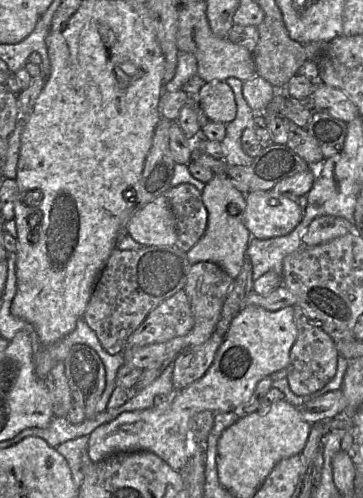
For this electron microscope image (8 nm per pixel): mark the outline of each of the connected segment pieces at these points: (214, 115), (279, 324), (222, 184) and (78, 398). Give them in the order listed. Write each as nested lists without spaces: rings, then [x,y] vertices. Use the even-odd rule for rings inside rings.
[[[214,81],[214,82],[206,82],[201,89],[199,90],[198,94],[196,95],[196,97],[191,97],[191,98],[195,98],[195,102],[199,108],[199,110],[204,114],[204,116],[209,120],[209,121],[213,121],[213,122],[218,122],[218,123],[223,123],[223,124],[228,124],[229,122],[233,121],[236,117],[237,114],[237,105],[236,105],[236,101],[235,101],[235,96],[234,93],[232,91],[232,89],[224,82],[224,81]]]
[[[246,306],[232,319],[223,343],[218,348],[214,360],[206,373],[185,389],[178,391],[171,399],[166,411],[155,409],[124,412],[111,422],[100,425],[88,438],[87,454],[93,462],[100,462],[112,455],[137,451],[149,451],[159,456],[173,470],[181,471],[189,458],[186,453],[186,435],[190,430],[190,419],[201,411],[214,414],[234,412],[246,404],[252,397],[260,380],[273,373],[286,369],[290,360],[290,351],[297,339],[294,320],[294,307],[285,307],[278,311],[268,311],[259,306]]]
[[[214,175],[201,192],[207,210],[207,228],[200,240],[186,252],[191,265],[211,262],[219,266],[233,280],[240,274],[251,234],[244,223],[246,194],[235,188],[225,175]]]
[[[75,344],[71,347],[63,364],[73,402],[83,409],[86,419],[93,418],[97,414],[95,408],[103,394],[106,382],[105,368],[100,357],[89,346]]]

